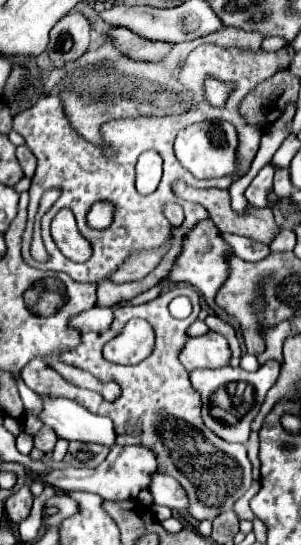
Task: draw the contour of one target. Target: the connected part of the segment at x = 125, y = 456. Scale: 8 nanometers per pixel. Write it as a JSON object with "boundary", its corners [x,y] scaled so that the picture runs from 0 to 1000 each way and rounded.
{"boundary":[[[382,817],[369,820],[355,842],[316,861],[209,861],[209,864],[183,861],[163,872],[103,868],[103,879],[136,875],[150,886],[169,886],[203,901],[302,901],[355,919],[415,919],[415,916],[455,916],[455,905],[495,890],[502,868],[515,864],[522,864],[522,846],[502,824]]]}

